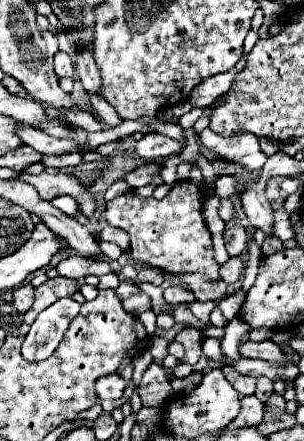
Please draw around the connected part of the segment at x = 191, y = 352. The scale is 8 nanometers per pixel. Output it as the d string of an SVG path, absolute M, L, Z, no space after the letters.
M181 329L177 335L175 335L175 341L179 341L183 347L185 347L185 357L178 361L177 365L189 364L194 365L199 361L201 357L201 341L203 341L203 331L201 329Z

